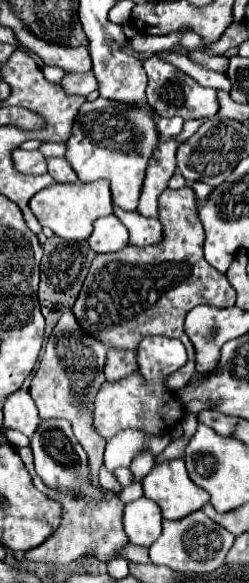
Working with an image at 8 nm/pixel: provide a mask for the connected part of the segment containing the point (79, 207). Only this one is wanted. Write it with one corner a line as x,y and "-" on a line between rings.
97,180
89,184
73,182
73,184
55,184
55,186
43,188
29,200
29,208
39,220
39,224
51,228
57,236
65,240
85,240
93,230
93,222
113,212
113,202
109,192
109,182

